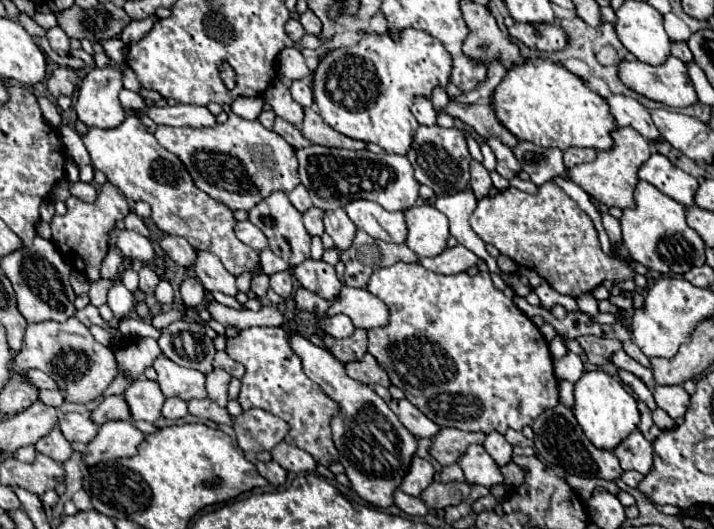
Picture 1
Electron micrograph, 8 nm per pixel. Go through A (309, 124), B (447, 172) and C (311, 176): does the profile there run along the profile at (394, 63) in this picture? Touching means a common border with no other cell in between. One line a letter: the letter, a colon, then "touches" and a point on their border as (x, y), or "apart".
A: touches (337, 130)
B: touches (412, 140)
C: touches (395, 153)

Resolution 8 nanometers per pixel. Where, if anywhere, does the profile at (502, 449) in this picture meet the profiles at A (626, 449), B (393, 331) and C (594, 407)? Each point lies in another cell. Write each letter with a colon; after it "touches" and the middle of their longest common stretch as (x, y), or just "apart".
A: apart
B: touches (497, 431)
C: apart

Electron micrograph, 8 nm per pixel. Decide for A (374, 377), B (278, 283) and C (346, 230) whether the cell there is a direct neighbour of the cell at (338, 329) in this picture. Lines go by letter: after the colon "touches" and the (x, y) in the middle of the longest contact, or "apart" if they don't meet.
A: apart
B: apart
C: apart

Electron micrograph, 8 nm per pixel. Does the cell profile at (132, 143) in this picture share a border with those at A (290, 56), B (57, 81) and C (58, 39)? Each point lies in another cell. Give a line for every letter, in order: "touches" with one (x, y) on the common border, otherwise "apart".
A: apart
B: apart
C: apart

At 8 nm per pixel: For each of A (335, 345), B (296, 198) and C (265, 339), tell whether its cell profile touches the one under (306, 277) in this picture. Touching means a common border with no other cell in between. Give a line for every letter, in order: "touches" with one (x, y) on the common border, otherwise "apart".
A: apart
B: apart
C: apart

